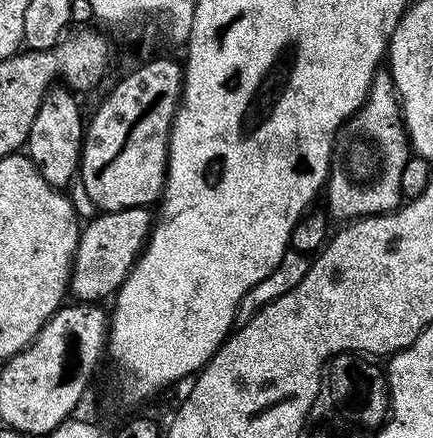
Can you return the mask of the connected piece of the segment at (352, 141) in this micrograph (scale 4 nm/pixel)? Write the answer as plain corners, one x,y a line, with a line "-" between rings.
378,71
374,75
372,85
368,89
368,98
352,117
344,122
336,139
336,147
332,155
332,167
328,171
326,197
331,216
340,219
377,216
397,210
402,204
400,188
402,187
402,171
410,158
408,132
404,129
404,119
400,111
400,98
392,82
392,75
387,71

